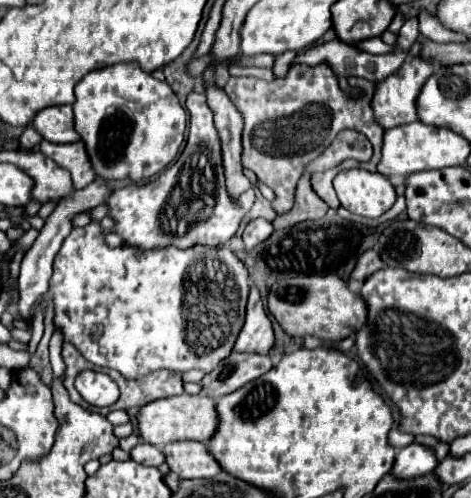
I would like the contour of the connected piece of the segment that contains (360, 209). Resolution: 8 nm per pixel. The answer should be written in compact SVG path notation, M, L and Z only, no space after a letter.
M365 169L341 171L335 177L335 191L347 211L377 219L395 203L395 189L387 177Z

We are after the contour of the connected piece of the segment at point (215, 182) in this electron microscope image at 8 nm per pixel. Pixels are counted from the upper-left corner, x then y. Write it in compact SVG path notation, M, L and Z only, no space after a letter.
M191 91L185 107L189 111L189 139L179 159L159 173L157 181L145 185L127 185L109 197L109 217L117 221L115 231L127 245L139 249L159 249L175 245L187 249L191 245L223 245L239 229L243 215L255 201L253 188L241 193L237 199L227 195L221 141L213 123L213 113L203 93Z

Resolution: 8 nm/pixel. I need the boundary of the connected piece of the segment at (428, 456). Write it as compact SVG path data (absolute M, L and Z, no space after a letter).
M411 443L397 451L391 473L393 473L393 477L407 481L407 477L423 477L423 475L431 473L435 467L437 467L435 451L431 447Z

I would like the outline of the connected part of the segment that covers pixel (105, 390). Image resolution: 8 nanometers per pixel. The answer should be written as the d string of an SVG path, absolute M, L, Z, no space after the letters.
M95 371L79 373L79 377L75 379L75 388L85 401L97 407L113 405L119 397L115 381L105 373Z

